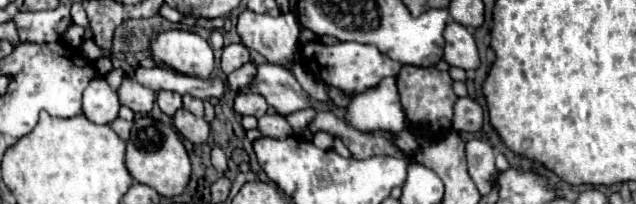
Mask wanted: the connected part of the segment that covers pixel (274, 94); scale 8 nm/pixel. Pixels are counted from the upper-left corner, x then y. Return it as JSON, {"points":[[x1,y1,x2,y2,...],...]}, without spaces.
{"points":[[272,63,258,65,256,79,242,91,264,95,268,105,274,107,276,113,282,117,288,117,290,113,310,107,308,93,304,93,292,71,282,65]]}

